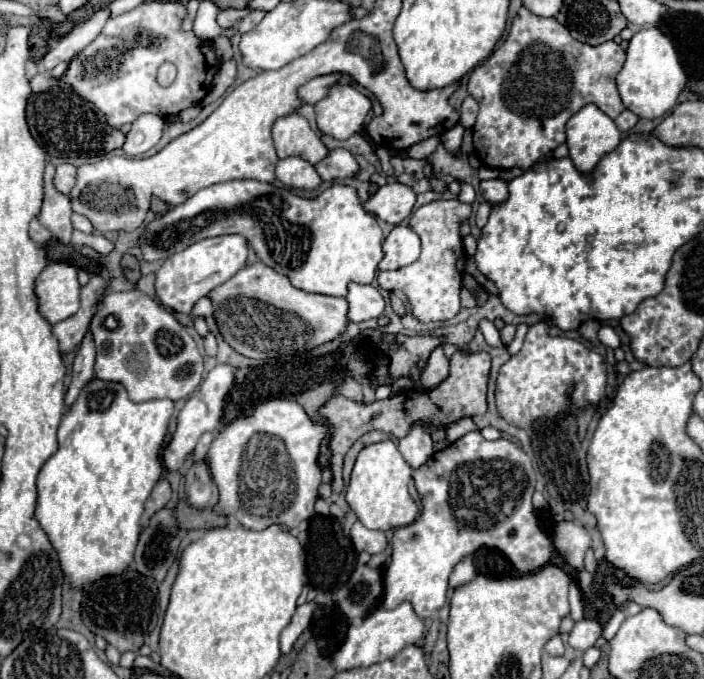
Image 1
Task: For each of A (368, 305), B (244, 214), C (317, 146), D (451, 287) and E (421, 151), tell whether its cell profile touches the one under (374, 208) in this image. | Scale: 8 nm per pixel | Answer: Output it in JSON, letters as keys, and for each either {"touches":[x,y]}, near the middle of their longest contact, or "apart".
{"A":"apart","B":{"touches":[370,213]},"C":"apart","D":{"touches":[410,214]},"E":"apart"}

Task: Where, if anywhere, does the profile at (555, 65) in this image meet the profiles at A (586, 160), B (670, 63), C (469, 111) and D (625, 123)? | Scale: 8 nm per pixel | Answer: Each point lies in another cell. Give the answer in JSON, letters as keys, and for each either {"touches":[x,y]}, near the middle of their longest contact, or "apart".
{"A":{"touches":[580,109]},"B":{"touches":[615,82]},"C":{"touches":[477,111]},"D":{"touches":[619,113]}}

